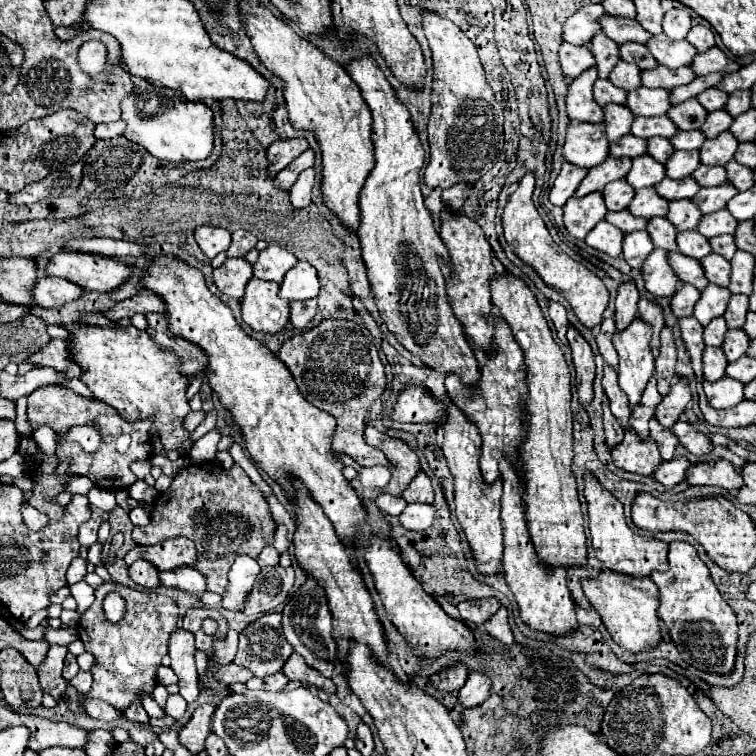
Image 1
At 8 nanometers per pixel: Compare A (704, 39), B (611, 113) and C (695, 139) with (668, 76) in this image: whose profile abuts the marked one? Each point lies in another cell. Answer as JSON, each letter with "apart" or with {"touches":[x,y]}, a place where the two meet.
{"A":"apart","B":"apart","C":"apart"}

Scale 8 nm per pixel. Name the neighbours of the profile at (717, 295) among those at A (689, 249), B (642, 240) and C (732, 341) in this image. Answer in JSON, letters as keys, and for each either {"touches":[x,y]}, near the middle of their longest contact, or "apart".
{"A":"apart","B":"apart","C":"apart"}

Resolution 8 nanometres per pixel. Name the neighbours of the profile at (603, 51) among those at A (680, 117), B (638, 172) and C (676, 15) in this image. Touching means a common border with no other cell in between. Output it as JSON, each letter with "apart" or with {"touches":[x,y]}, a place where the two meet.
{"A":"apart","B":"apart","C":"apart"}

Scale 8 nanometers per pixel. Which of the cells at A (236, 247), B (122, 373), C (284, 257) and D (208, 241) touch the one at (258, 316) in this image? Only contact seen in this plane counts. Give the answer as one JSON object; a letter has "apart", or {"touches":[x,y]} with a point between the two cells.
{"A":"apart","B":"apart","C":{"touches":[267,280]},"D":"apart"}

